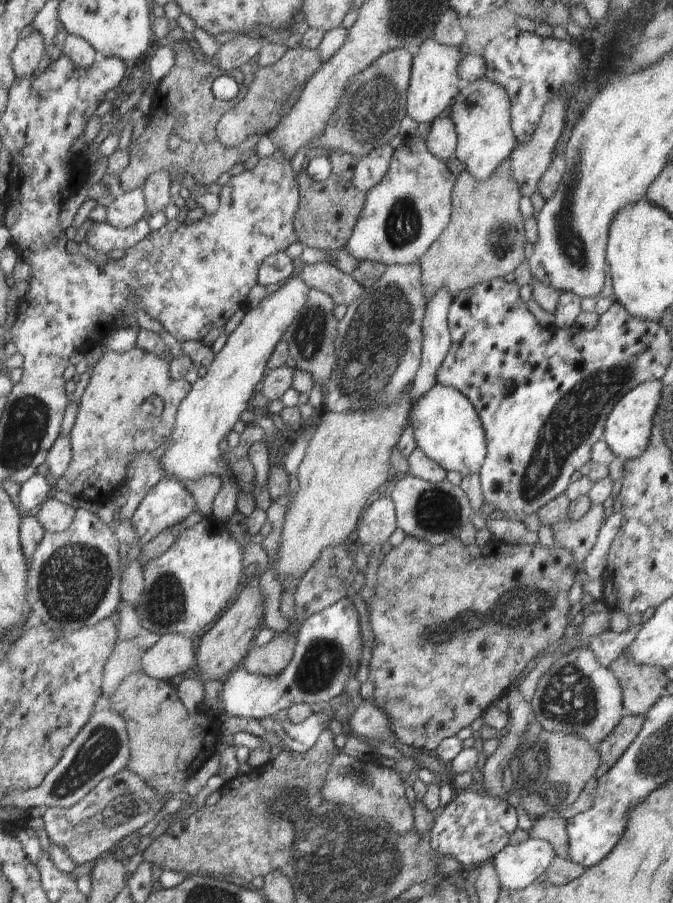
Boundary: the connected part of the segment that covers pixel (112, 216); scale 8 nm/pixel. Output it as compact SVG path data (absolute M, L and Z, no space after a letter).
M142 190L128 191L107 202L107 222L117 229L125 229L144 218L147 211Z

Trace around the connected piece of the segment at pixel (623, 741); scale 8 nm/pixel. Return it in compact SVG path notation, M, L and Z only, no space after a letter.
M625 714L621 718L617 727L599 742L597 751L599 752L600 766L594 772L596 778L606 773L612 765L620 758L620 755L632 744L633 738L640 732L645 721L644 715Z

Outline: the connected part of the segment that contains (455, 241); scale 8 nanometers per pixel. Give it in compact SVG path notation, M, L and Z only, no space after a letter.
M510 158L503 160L487 179L475 179L468 169L457 176L448 226L419 260L427 302L442 287L446 287L454 298L459 292L482 281L496 277L503 279L527 259L524 218L518 209L520 198L522 195Z

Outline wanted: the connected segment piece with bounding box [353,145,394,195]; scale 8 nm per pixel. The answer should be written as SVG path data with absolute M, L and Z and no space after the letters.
M384 145L360 157L354 168L354 186L365 195L374 188L386 176L393 151L390 145Z

